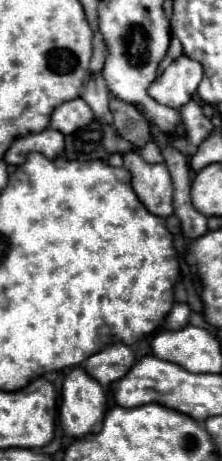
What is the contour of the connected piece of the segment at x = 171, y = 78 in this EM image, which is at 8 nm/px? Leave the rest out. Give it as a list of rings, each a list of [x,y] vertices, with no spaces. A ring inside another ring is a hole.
[[[181,55],[151,83],[149,95],[161,105],[179,109],[183,107],[183,103],[191,101],[201,79],[201,63],[189,59],[187,55]]]

